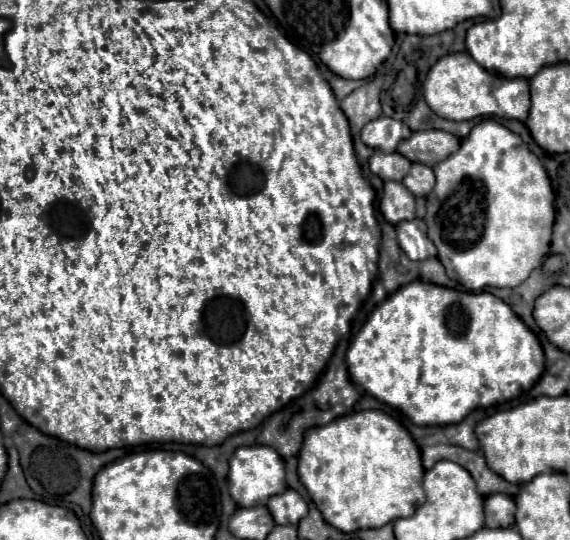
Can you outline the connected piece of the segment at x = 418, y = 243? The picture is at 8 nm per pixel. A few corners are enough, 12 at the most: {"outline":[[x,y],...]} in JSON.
{"outline":[[422,219],[396,225],[398,243],[410,259],[436,255]]}

